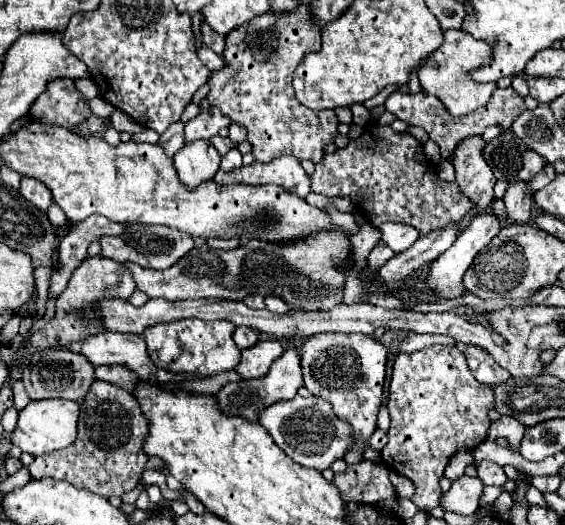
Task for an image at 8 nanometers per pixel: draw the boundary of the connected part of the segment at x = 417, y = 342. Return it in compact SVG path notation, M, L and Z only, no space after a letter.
M414 335L414 337L406 337L400 349L404 353L410 353L410 351L416 351L428 345L456 345L456 341L450 337L440 337L440 335Z

